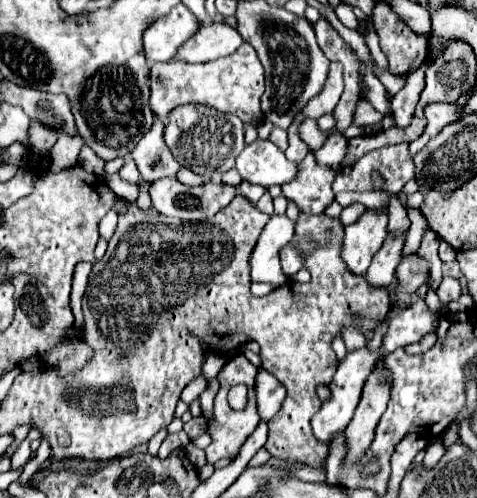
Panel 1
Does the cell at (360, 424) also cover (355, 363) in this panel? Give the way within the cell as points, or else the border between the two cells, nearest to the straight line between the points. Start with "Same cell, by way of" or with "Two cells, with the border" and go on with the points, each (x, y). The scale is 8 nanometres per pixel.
Two cells, with the border (345, 433), (346, 426), (352, 420), (354, 412), (358, 407), (365, 381), (375, 371), (376, 364), (384, 358)

